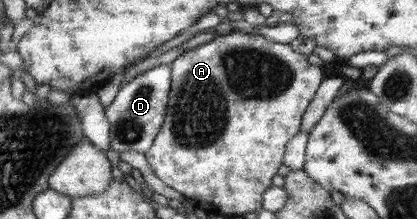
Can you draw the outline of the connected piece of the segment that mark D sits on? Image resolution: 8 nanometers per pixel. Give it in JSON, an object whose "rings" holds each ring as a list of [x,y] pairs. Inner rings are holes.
{"rings":[[[160,64],[136,75],[123,86],[109,105],[103,107],[108,124],[109,147],[117,152],[137,151],[146,153],[154,143],[155,135],[162,127],[167,97],[170,95],[171,68]]]}

